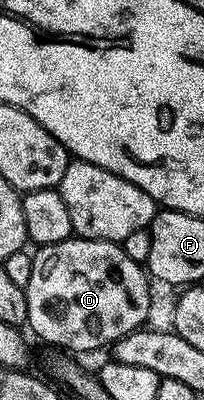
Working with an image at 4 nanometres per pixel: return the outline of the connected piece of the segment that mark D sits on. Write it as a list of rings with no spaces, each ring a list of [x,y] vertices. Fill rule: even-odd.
[[[73,236],[65,242],[39,247],[32,254],[30,284],[24,295],[28,305],[27,329],[32,329],[44,342],[61,346],[61,351],[100,350],[130,332],[141,329],[152,310],[152,290],[148,287],[149,275],[141,263],[126,256],[123,245],[93,238]]]

